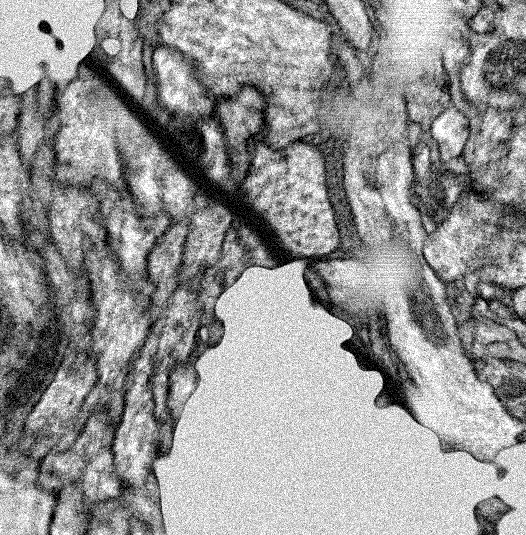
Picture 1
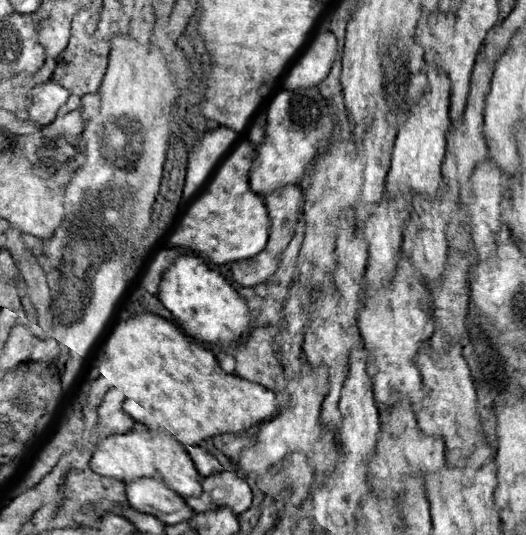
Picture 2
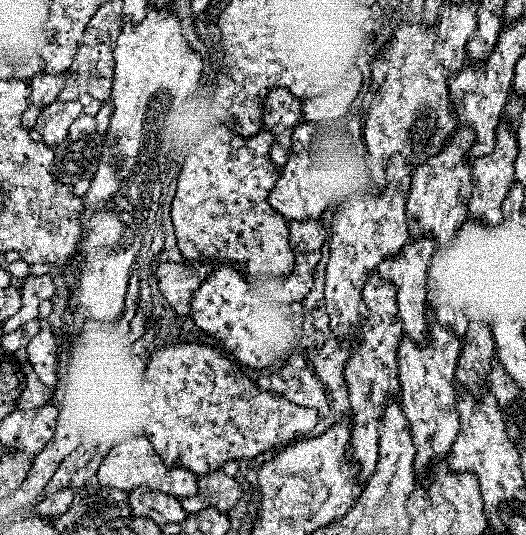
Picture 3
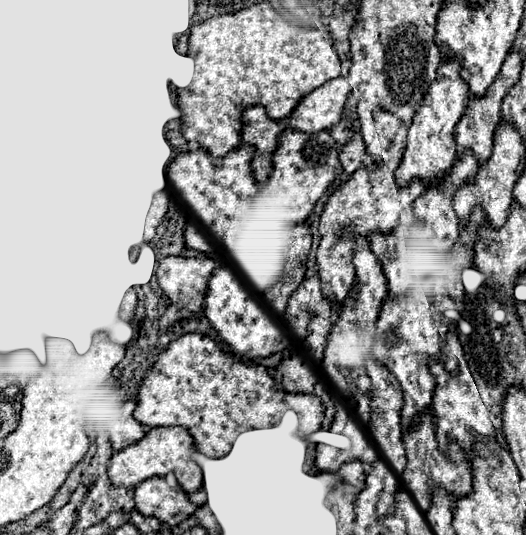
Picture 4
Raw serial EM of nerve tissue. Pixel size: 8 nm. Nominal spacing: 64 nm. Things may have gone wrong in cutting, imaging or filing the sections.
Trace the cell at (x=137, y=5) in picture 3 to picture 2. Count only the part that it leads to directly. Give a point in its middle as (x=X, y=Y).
(x=114, y=21)

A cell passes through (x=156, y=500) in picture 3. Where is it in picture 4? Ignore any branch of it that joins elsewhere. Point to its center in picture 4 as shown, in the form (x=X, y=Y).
(x=161, y=497)

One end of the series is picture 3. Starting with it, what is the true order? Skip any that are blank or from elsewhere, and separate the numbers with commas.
3, 2, 1, 4

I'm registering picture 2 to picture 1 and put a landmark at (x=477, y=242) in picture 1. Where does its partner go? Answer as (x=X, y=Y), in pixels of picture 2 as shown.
(x=0, y=191)

